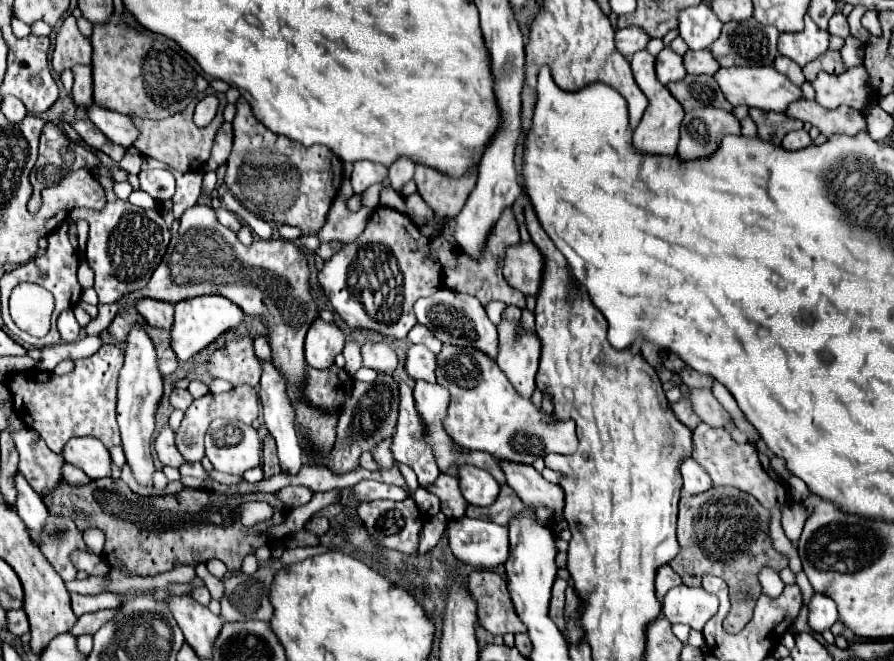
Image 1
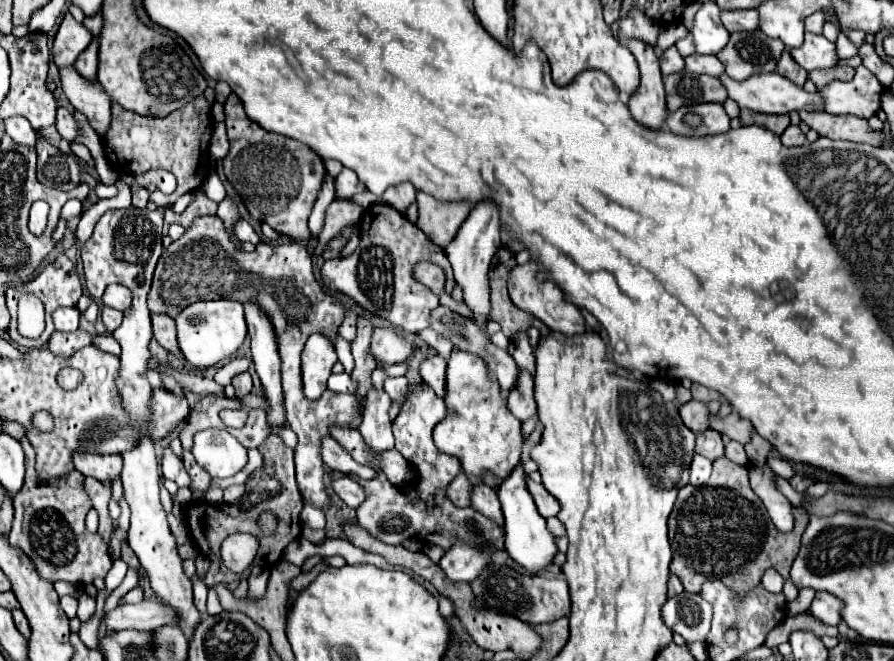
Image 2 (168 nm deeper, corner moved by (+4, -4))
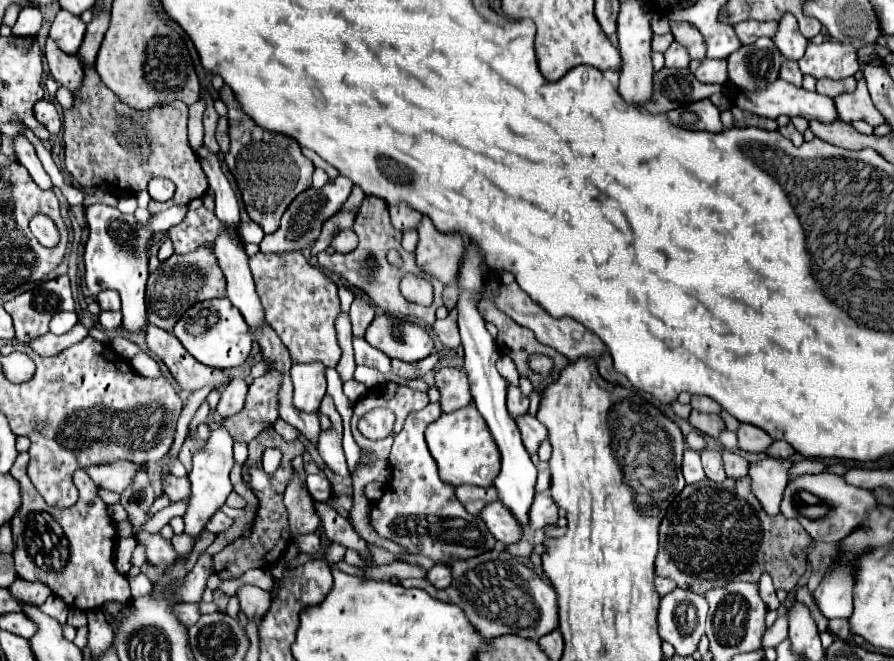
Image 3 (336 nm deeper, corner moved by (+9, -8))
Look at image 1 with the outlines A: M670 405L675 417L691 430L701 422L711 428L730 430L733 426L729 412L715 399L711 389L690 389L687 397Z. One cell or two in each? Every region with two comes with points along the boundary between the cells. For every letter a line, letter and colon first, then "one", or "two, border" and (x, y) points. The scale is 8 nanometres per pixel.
A: two, border (687, 396), (692, 410), (702, 421)

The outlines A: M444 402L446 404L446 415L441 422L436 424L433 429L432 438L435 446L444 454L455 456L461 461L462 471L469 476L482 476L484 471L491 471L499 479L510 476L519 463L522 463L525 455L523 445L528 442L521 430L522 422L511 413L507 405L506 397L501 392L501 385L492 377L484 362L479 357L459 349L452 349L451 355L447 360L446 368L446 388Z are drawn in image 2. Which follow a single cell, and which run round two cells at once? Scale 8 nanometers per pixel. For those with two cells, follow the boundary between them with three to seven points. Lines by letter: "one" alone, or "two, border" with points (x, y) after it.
A: one

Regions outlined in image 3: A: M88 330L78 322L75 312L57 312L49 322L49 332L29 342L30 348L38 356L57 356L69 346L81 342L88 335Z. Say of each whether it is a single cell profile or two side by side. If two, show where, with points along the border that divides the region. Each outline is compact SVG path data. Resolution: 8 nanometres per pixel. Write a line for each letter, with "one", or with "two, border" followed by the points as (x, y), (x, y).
A: two, border (78, 323), (60, 334), (49, 331)

